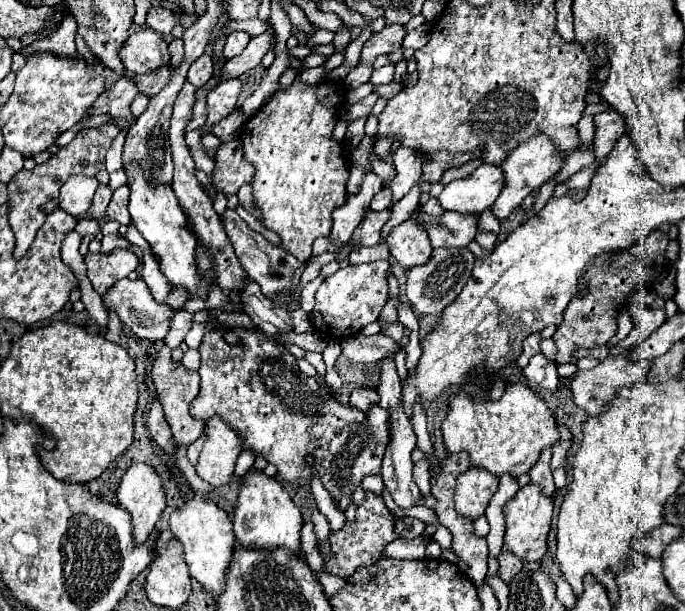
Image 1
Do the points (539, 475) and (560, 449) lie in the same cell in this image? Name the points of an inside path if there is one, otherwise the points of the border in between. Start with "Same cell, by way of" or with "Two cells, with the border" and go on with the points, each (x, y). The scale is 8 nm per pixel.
Two cells, with the border (551, 446), (550, 467), (553, 473), (553, 480), (556, 486), (556, 492)

